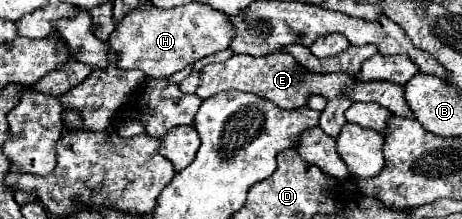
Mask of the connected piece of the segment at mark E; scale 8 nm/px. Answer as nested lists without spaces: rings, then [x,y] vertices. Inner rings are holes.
[[[272,52],[272,54],[262,56],[262,58],[254,58],[248,54],[234,54],[232,58],[228,58],[222,64],[204,66],[196,94],[202,100],[206,100],[208,96],[214,96],[222,90],[254,92],[254,94],[264,96],[270,102],[274,102],[276,106],[286,108],[286,110],[304,106],[308,94],[320,94],[324,98],[334,98],[334,96],[346,94],[354,102],[376,102],[376,104],[388,108],[390,112],[394,112],[394,116],[414,118],[414,112],[410,110],[410,106],[406,104],[406,98],[404,98],[404,86],[390,84],[390,82],[362,84],[360,80],[354,80],[352,76],[346,76],[346,74],[312,74],[312,72],[306,72],[300,64],[296,64],[296,60],[286,52]]]

